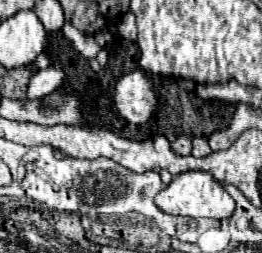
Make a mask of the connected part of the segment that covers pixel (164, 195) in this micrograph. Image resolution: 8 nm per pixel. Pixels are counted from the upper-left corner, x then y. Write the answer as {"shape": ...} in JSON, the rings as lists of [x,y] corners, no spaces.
{"shape":[[[200,170],[198,172],[182,172],[182,174],[174,176],[174,180],[158,192],[154,202],[166,214],[180,214],[180,216],[190,216],[190,218],[222,220],[234,212],[234,200],[222,188],[222,184],[218,180],[214,180],[214,176],[210,176],[210,172],[200,172]]]}

